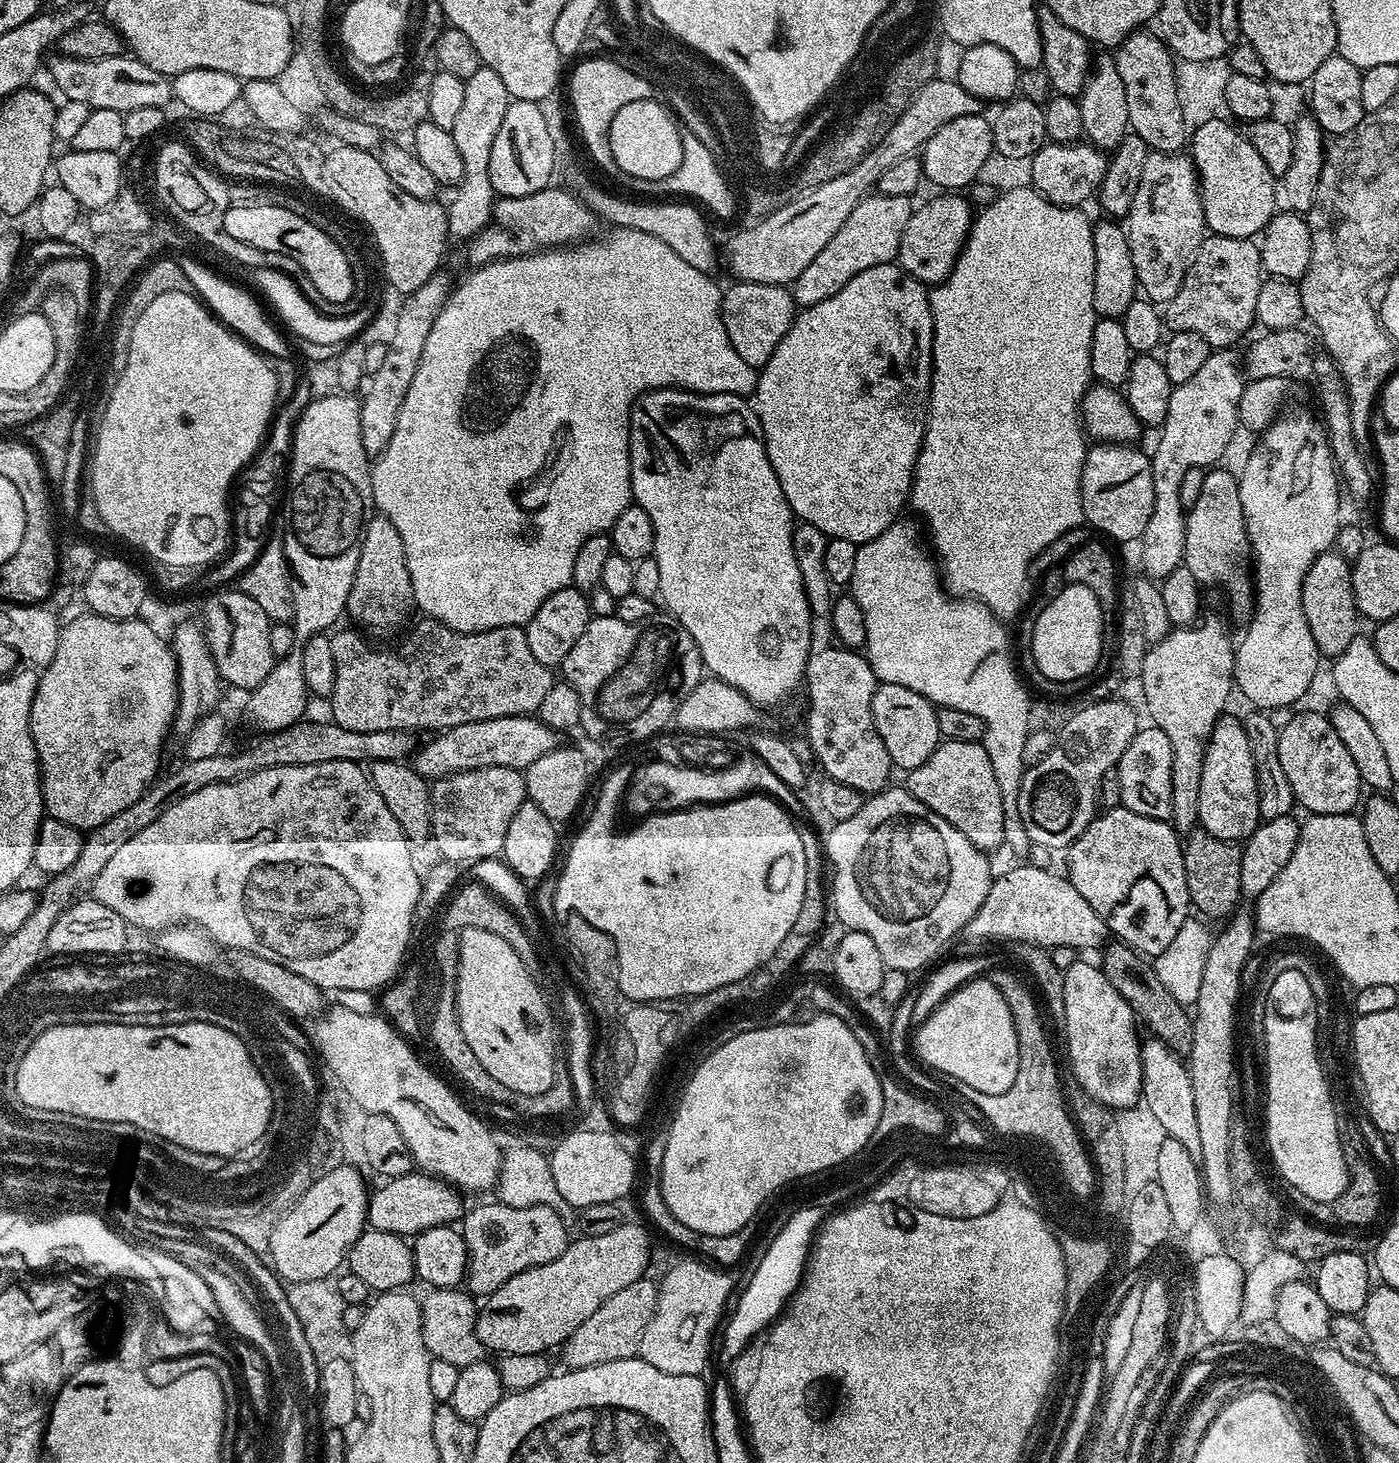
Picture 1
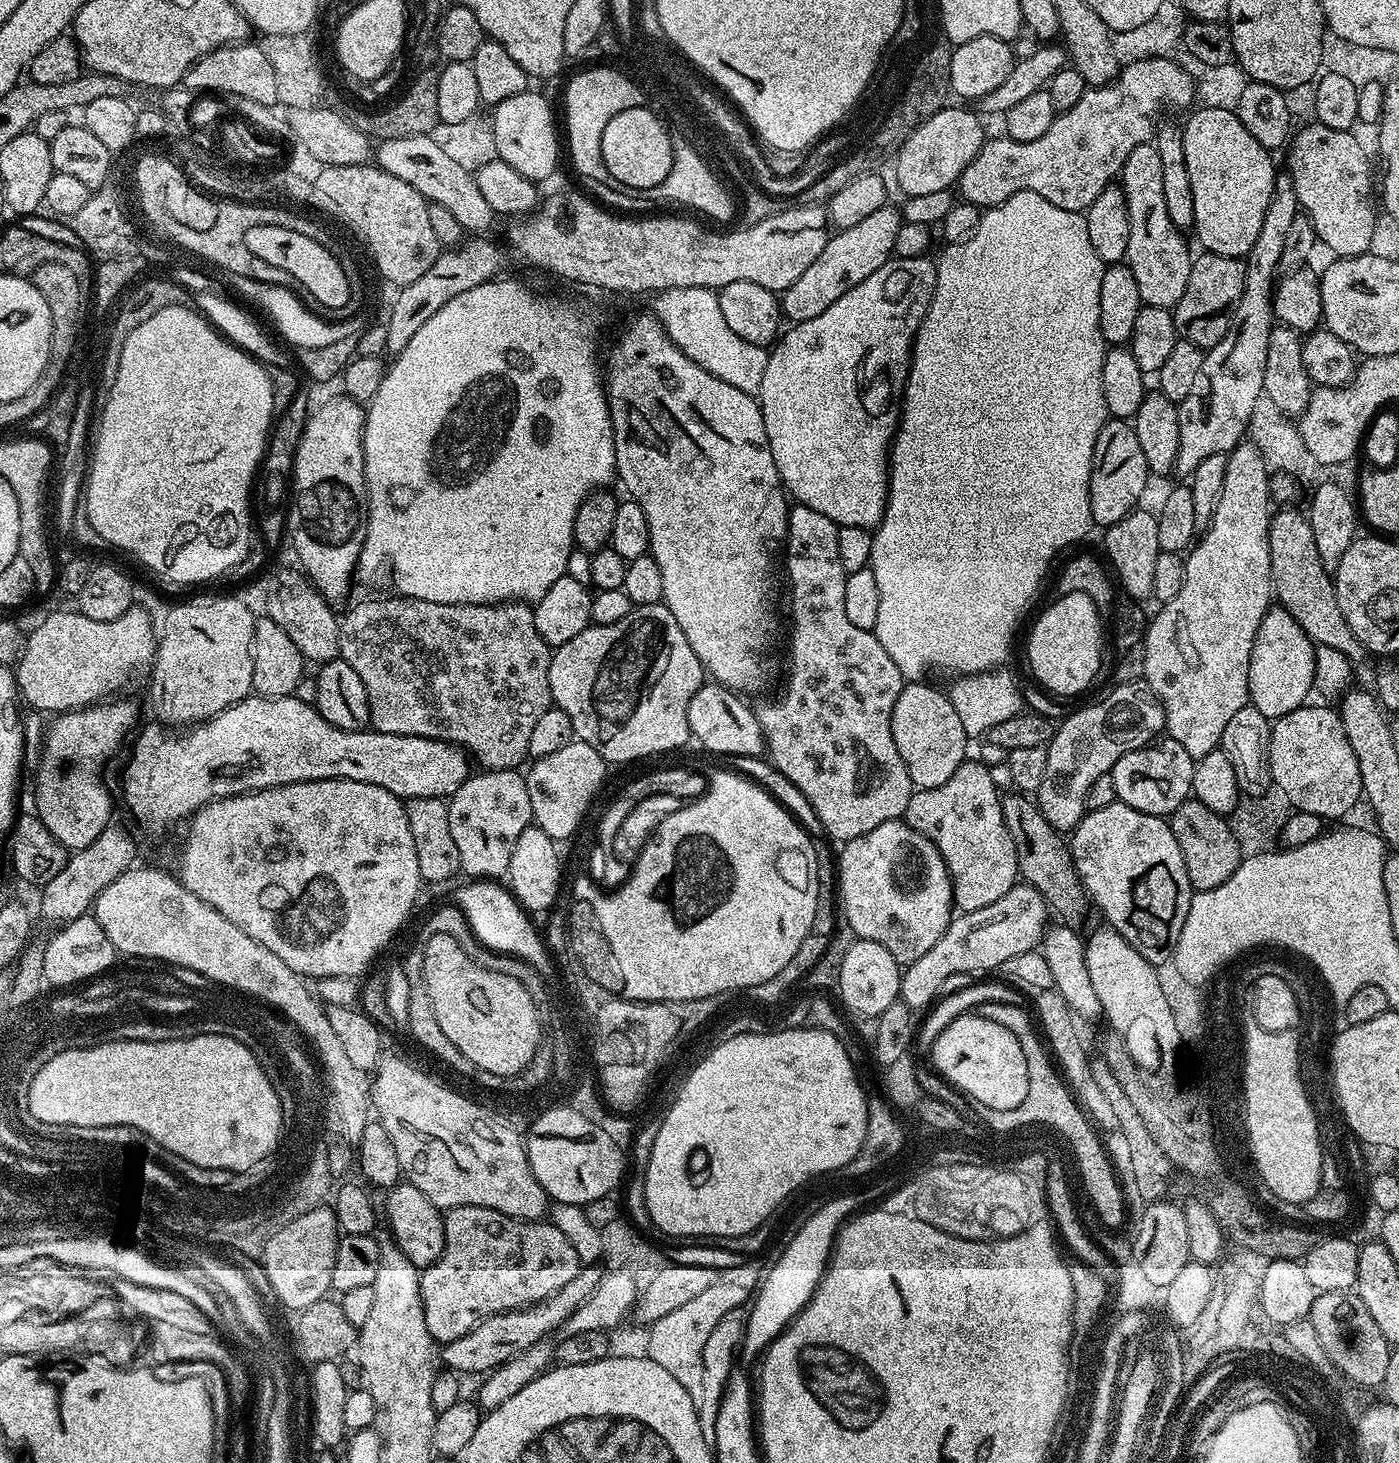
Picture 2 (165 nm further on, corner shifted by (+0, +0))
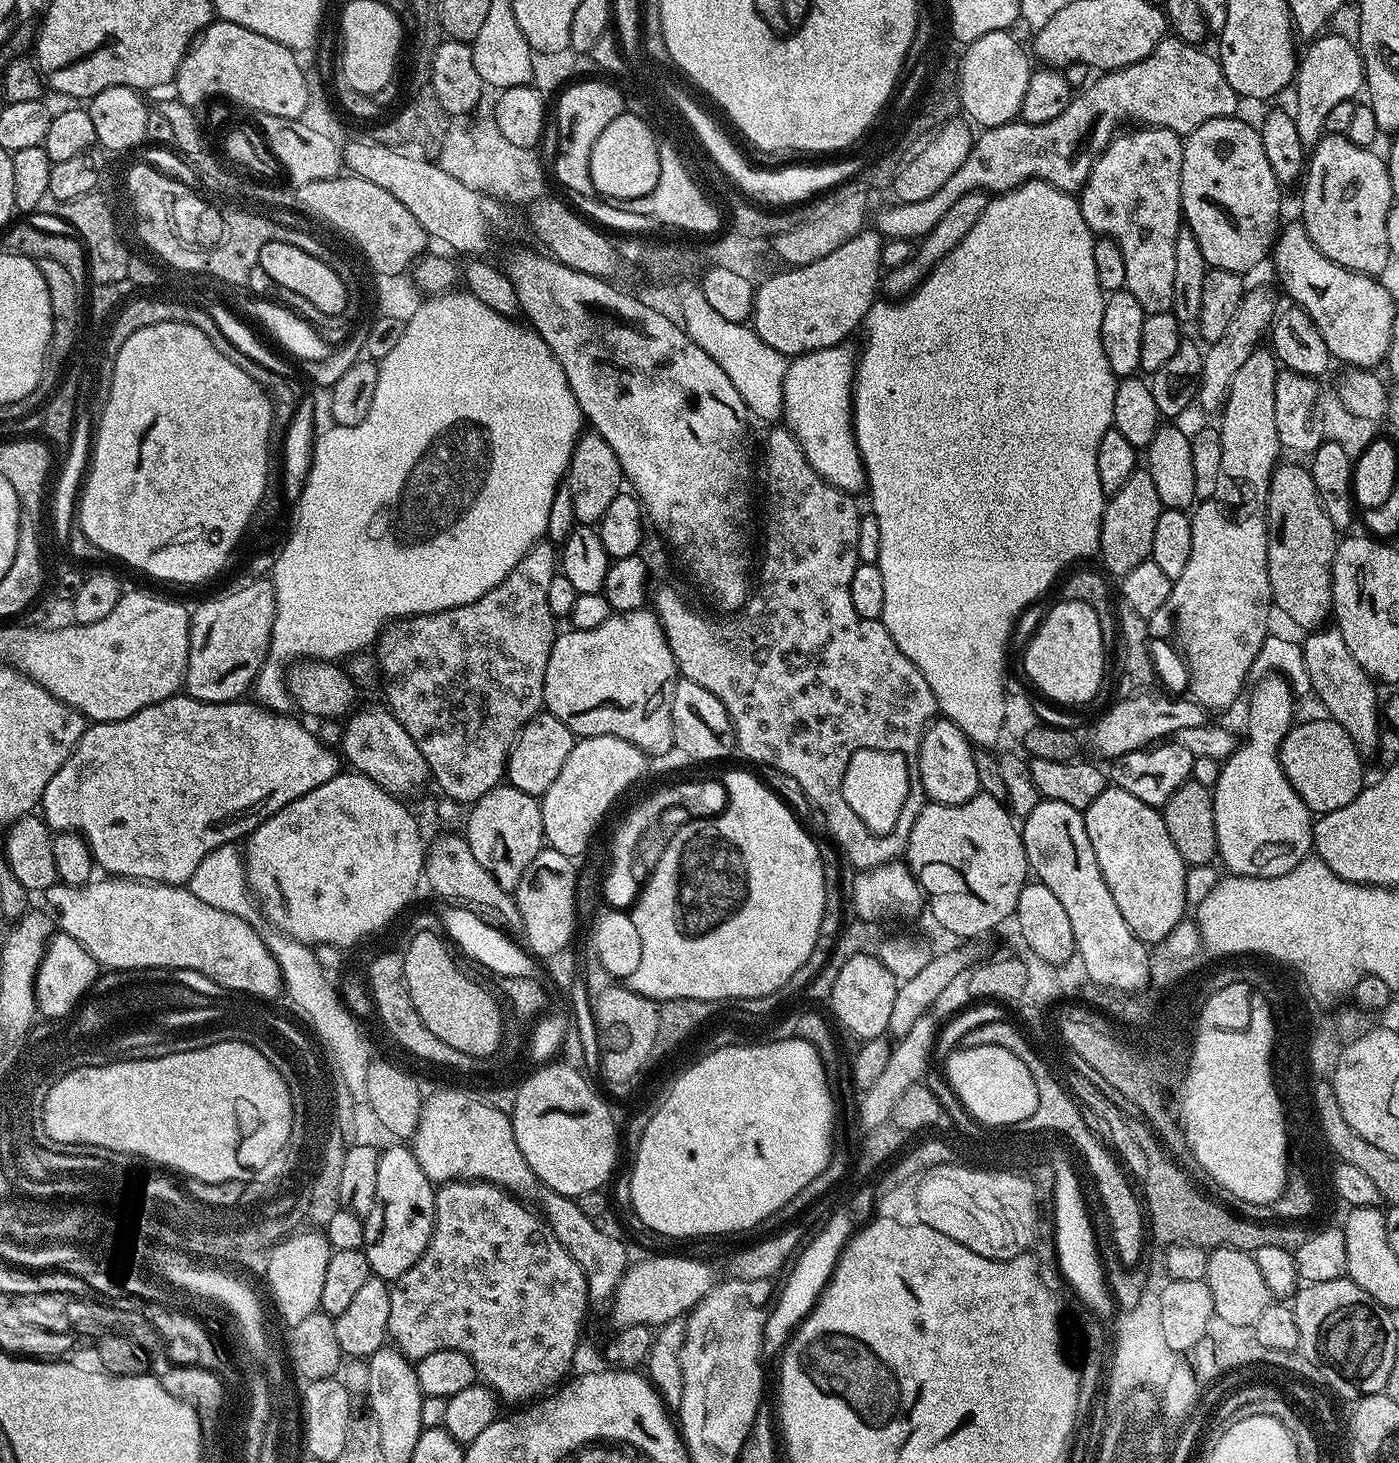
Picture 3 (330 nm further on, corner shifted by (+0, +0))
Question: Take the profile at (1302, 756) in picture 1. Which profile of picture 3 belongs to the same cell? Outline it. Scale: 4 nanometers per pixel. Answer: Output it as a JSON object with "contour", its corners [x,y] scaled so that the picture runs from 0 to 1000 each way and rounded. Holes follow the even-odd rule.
{"contour":[[[951,491],[932,492],[924,494],[924,498],[915,508],[915,526],[919,529],[922,537],[934,548],[939,556],[959,554],[976,537],[974,515],[968,510],[965,502]]]}

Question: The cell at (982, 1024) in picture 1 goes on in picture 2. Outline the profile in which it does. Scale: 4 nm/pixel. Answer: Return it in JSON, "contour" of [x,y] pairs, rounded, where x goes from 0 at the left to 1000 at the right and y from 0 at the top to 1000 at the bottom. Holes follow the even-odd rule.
{"contour":[[[697,693],[685,694],[670,707],[666,714],[665,720],[665,729],[683,744],[692,744],[695,749],[701,749],[703,755],[709,755],[709,757],[723,757],[723,755],[729,755],[729,749],[732,749],[732,722],[729,722],[729,716],[726,716],[727,711],[723,711],[718,701]]]}

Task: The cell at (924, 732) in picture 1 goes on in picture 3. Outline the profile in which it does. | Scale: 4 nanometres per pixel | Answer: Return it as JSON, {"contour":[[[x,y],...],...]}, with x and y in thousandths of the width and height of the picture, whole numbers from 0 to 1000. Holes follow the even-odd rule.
{"contour":[[[674,491],[667,491],[666,494],[660,499],[660,504],[658,506],[658,515],[656,515],[656,529],[659,535],[659,540],[661,545],[667,550],[675,550],[676,551],[685,551],[688,548],[693,548],[701,541],[699,535],[699,526],[696,524],[698,514],[694,506],[682,494]]]}

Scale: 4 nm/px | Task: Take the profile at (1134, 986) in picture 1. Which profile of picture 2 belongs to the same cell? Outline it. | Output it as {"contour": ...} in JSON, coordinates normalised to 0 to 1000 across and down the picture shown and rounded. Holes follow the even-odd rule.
{"contour":[[[721,540],[715,545],[716,551],[716,559],[719,562],[719,567],[722,567],[722,576],[725,576],[725,584],[726,584],[726,595],[730,602],[734,603],[746,613],[746,617],[753,624],[758,625],[757,631],[761,634],[774,635],[775,628],[778,626],[779,616],[775,609],[775,604],[772,602],[772,598],[769,597],[769,593],[766,589],[766,580],[762,576],[757,568],[748,562],[748,559],[743,556],[743,552],[737,543]]]}

